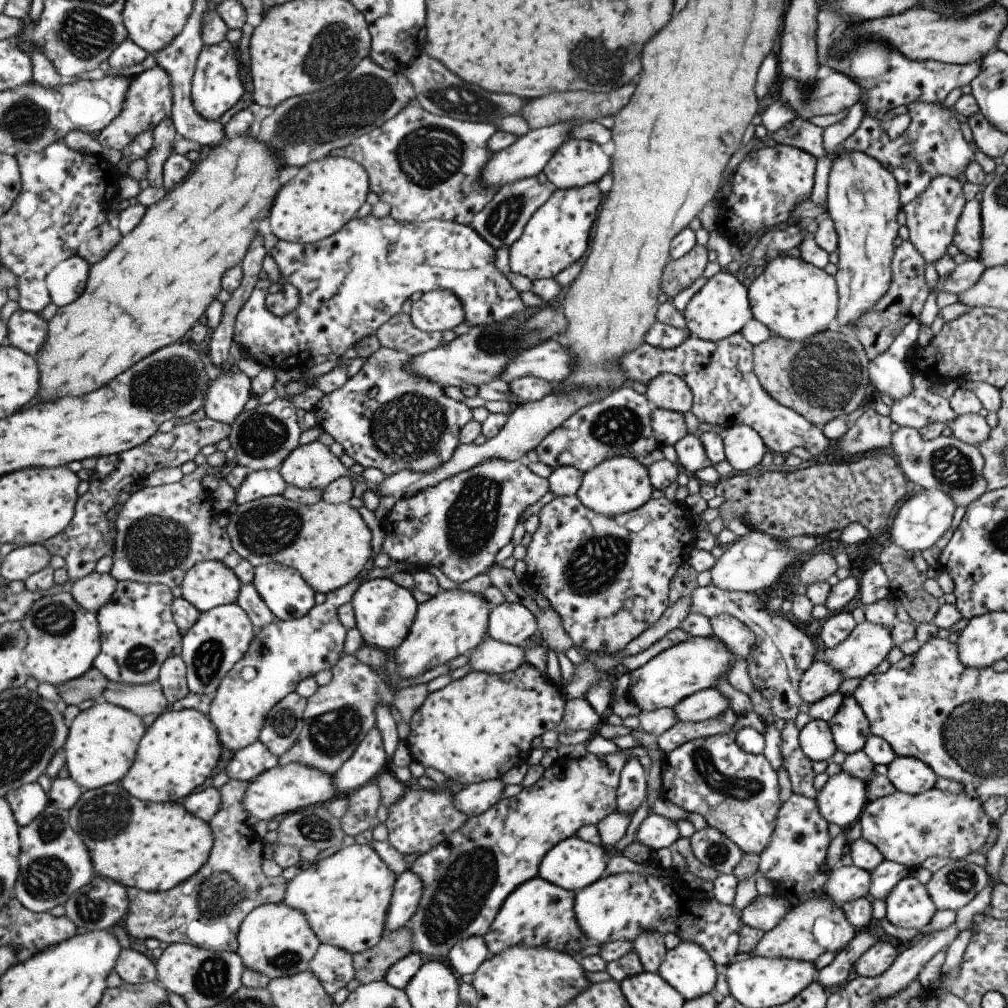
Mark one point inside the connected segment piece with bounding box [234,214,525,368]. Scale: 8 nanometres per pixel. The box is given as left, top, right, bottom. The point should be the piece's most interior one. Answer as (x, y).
(351, 283)

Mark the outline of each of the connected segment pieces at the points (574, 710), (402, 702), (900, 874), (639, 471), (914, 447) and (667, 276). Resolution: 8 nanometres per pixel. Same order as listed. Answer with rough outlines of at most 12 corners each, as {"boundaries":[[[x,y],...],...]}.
{"boundaries":[[[583,697],[566,699],[558,733],[594,732],[603,719]],[[426,685],[396,693],[393,704],[401,715],[398,731],[407,741],[413,715],[429,695]],[[883,859],[870,872],[868,898],[884,900],[908,875],[902,864]],[[614,456],[583,473],[579,502],[606,517],[653,490],[646,466]],[[911,427],[889,453],[906,480],[966,507],[986,490],[976,446]],[[695,244],[663,267],[660,291],[673,298],[701,276],[707,251]]]}

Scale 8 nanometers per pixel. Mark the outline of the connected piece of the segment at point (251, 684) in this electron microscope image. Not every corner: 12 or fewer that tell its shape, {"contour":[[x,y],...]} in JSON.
{"contour":[[359,508],[374,553],[302,619],[256,630],[207,714],[234,753],[260,740],[298,684],[341,659],[339,616],[387,530]]}

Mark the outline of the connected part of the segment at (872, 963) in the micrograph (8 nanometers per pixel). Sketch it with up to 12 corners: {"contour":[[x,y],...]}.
{"contour":[[875,941],[855,962],[853,975],[876,977],[901,946]]}

